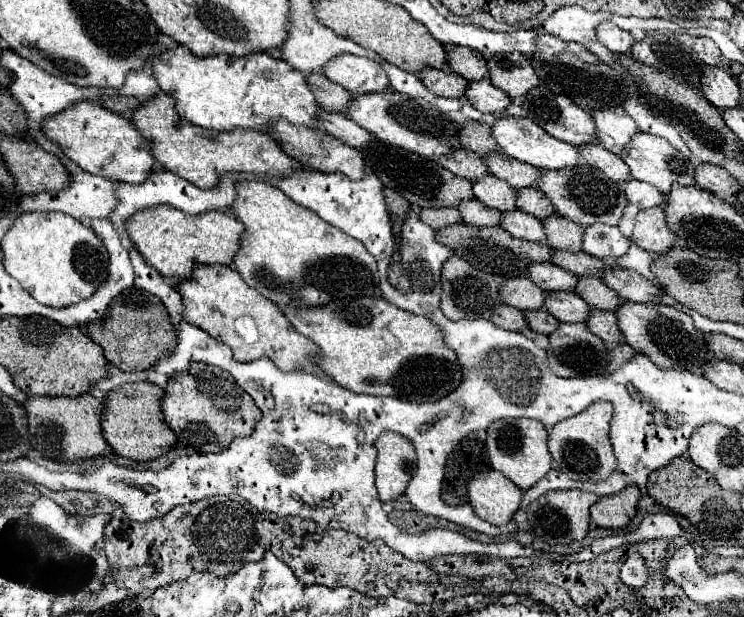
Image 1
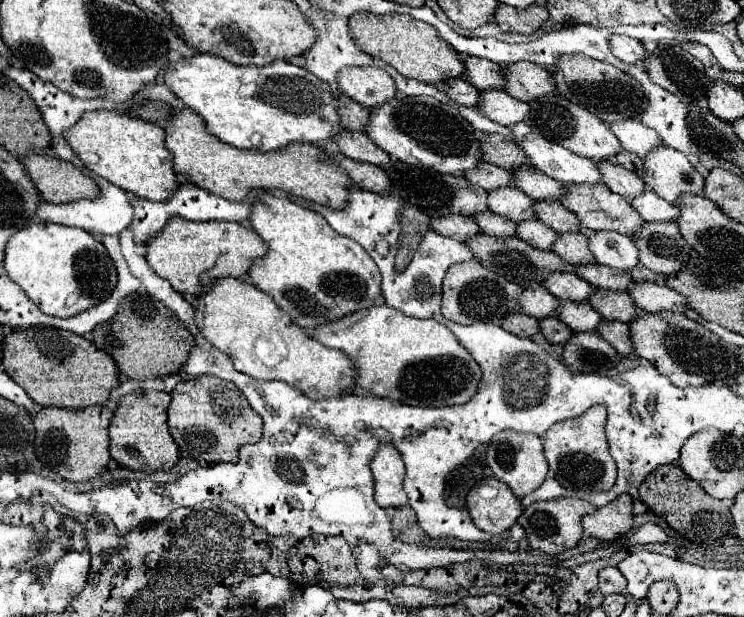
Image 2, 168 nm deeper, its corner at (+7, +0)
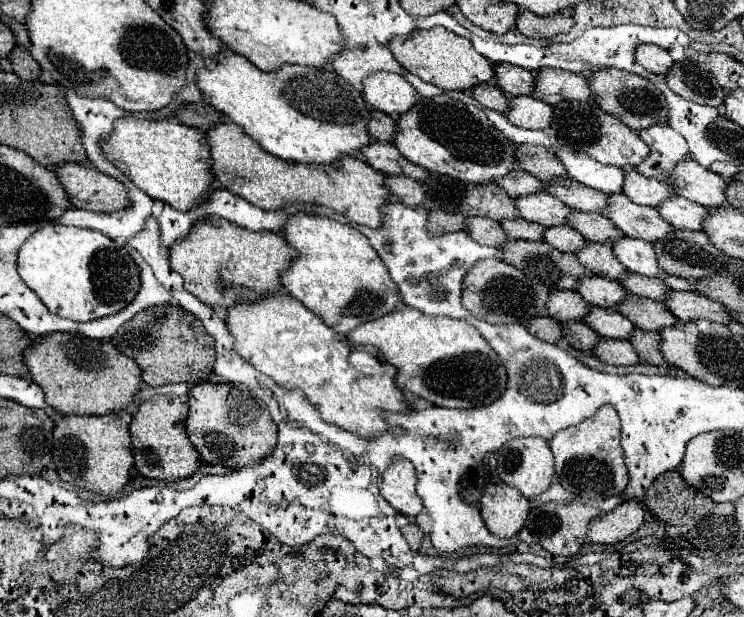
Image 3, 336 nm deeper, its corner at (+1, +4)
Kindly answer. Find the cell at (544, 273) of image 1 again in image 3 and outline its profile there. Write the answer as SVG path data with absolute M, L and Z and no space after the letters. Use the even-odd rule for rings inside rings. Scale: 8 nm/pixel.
M583 277L577 285L577 293L593 307L615 307L627 295L619 281L611 281L607 277Z

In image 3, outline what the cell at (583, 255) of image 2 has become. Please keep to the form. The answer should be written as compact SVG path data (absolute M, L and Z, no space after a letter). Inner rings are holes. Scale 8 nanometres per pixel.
M589 241L587 247L579 249L577 259L595 275L607 277L607 279L623 279L627 275L627 269L615 259L609 243L593 243Z

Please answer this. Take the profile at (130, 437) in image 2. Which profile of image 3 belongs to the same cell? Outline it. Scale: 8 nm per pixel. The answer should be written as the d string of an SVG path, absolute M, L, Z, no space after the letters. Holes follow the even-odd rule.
M153 395L139 405L137 413L133 413L133 421L129 427L131 453L135 459L135 469L143 477L177 481L189 477L199 467L199 453L185 435L185 419L187 405L175 395Z

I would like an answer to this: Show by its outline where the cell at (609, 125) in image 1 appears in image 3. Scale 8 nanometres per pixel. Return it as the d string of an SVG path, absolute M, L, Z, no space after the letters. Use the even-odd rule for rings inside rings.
M657 123L641 129L641 139L649 145L649 155L635 167L641 175L665 181L671 167L689 155L685 139L673 131L669 125Z

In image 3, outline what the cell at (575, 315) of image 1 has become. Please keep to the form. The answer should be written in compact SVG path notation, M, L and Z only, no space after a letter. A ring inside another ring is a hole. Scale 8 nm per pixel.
M591 307L591 311L585 315L583 319L597 335L601 337L611 337L611 339L627 339L629 333L635 329L635 325L631 325L627 321L627 317L623 317L617 309L605 309L605 307Z

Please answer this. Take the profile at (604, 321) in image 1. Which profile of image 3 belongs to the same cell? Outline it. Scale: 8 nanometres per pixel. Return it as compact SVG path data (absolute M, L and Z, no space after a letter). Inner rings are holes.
M633 329L629 335L629 343L635 347L639 359L643 363L659 365L659 367L669 367L667 361L659 353L659 333L653 331L643 331L643 329Z

